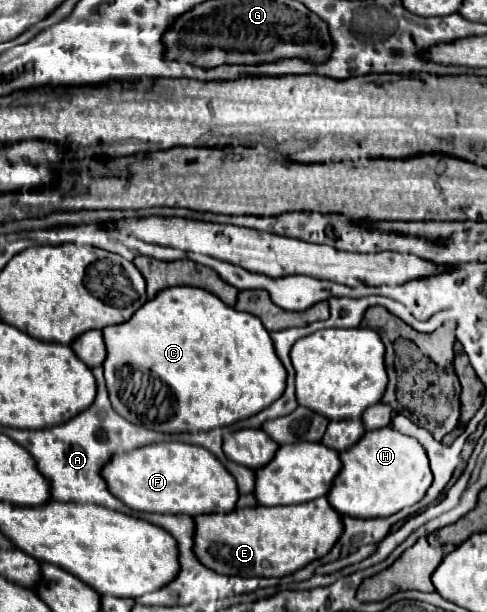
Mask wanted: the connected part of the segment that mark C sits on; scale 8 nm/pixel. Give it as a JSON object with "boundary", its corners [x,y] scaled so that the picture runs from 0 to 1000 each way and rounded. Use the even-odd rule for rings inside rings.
{"boundary":[[[359,467],[331,474],[265,526],[211,536],[211,556],[220,565],[216,624],[232,667],[257,686],[306,703],[409,706],[470,696],[536,673],[585,637],[585,601],[536,523],[462,500],[441,480],[413,471]]]}

